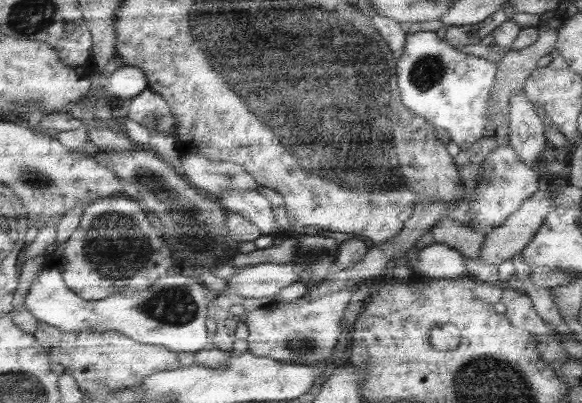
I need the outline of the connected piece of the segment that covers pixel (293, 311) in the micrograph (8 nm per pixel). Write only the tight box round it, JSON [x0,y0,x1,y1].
[228,290,354,364]

